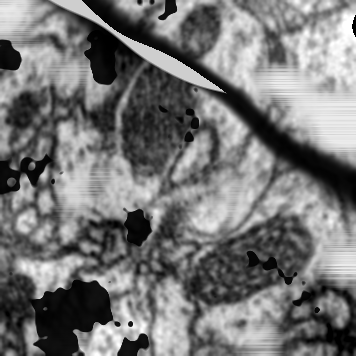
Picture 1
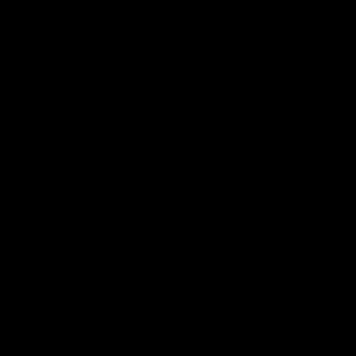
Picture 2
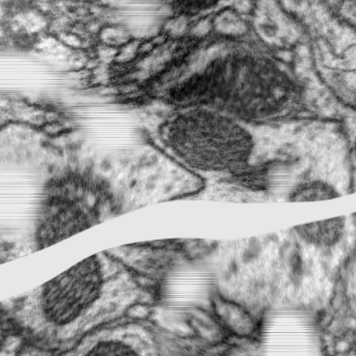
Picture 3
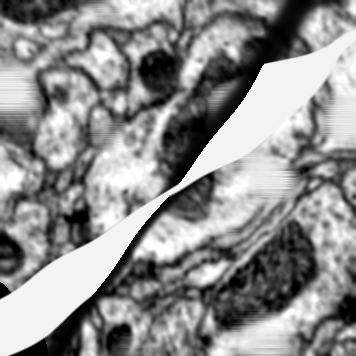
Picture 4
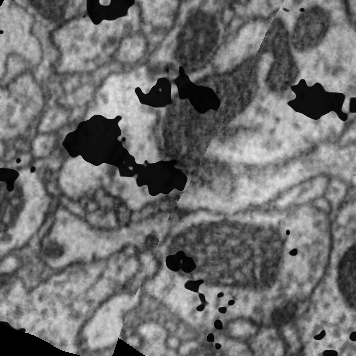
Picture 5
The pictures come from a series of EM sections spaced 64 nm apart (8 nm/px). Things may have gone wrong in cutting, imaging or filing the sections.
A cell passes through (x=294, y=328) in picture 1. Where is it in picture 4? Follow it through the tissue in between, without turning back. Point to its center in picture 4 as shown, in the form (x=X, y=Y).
(x=349, y=351)

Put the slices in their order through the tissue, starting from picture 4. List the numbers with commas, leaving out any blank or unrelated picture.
4, 5, 1, 3

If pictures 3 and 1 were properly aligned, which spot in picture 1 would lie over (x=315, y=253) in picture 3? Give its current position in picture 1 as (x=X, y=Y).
(x=228, y=25)

